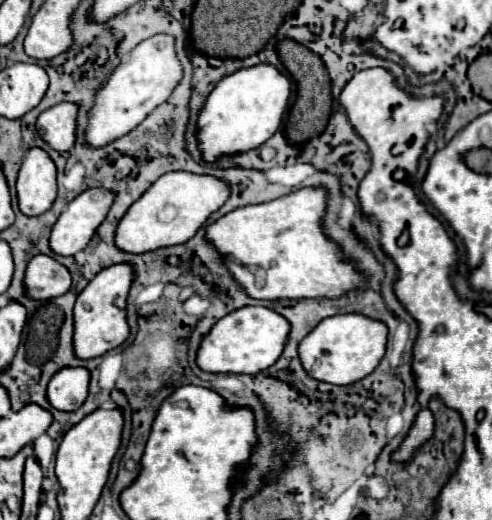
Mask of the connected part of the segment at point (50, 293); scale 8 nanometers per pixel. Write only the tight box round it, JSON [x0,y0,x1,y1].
[24,256,72,300]

